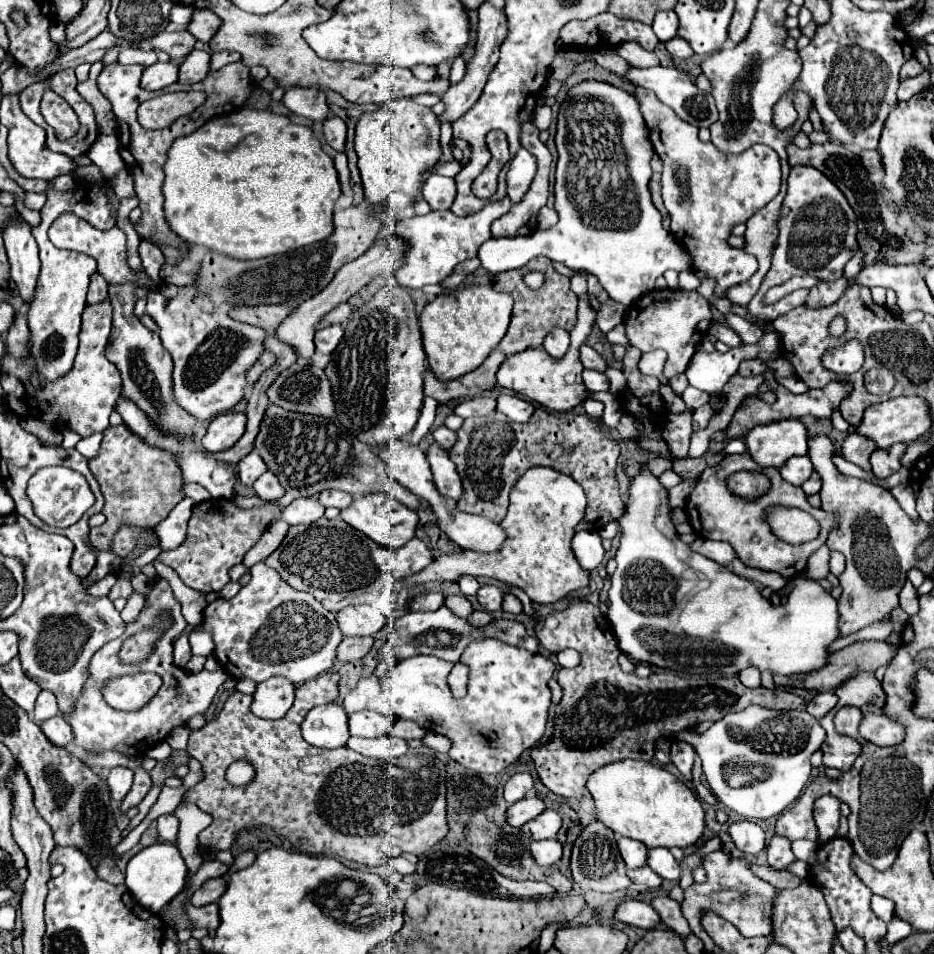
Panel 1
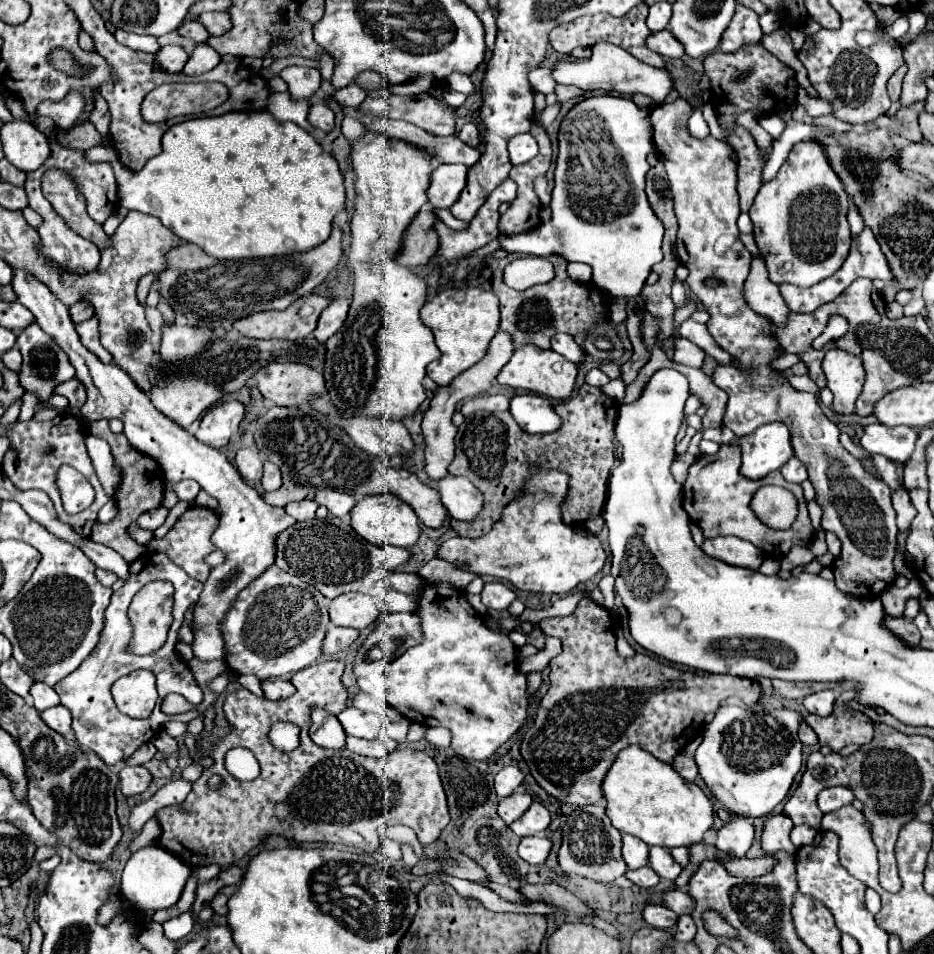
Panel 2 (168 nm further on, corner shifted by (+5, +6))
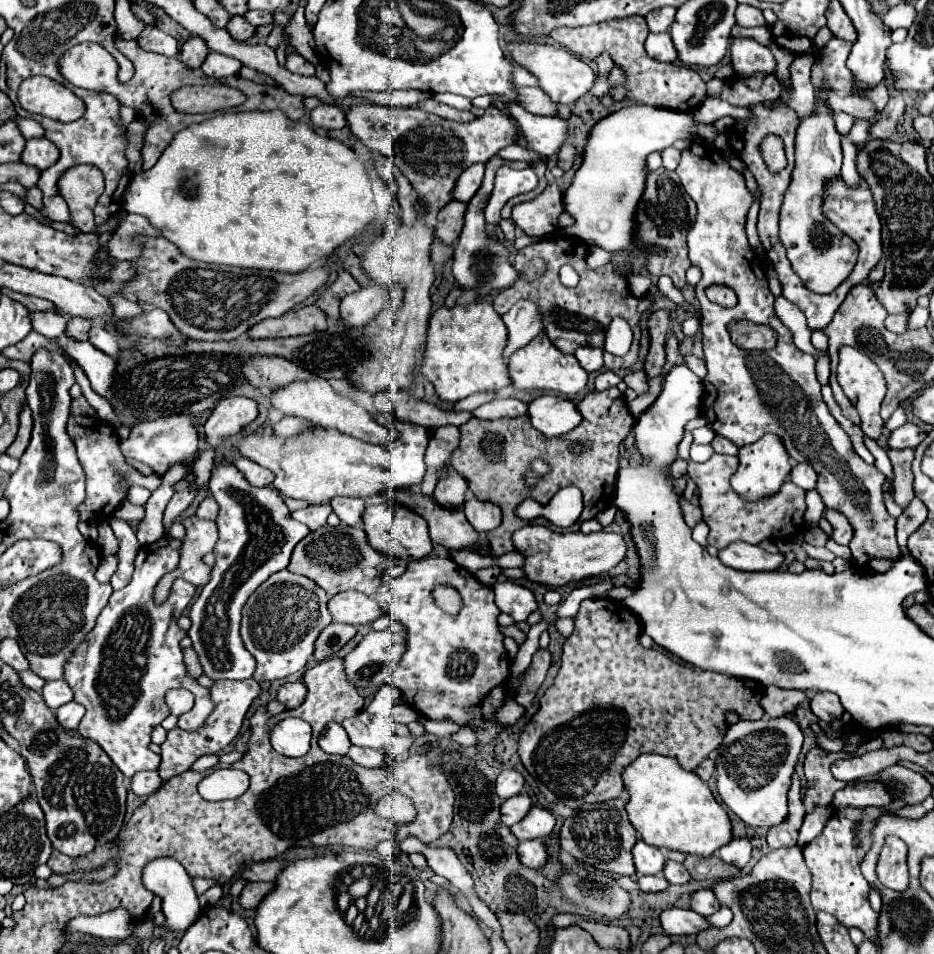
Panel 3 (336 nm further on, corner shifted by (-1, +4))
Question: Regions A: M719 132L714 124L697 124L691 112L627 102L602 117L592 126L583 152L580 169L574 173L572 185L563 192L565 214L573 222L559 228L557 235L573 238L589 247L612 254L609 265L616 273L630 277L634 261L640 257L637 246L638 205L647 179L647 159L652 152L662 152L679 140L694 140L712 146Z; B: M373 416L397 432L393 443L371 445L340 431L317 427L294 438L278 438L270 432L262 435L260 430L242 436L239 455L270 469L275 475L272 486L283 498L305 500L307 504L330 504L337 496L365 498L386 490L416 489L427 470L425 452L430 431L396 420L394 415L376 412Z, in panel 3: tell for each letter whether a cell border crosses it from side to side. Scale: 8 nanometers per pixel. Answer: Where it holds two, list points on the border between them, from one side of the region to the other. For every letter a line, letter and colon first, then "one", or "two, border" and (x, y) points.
A: one
B: one

